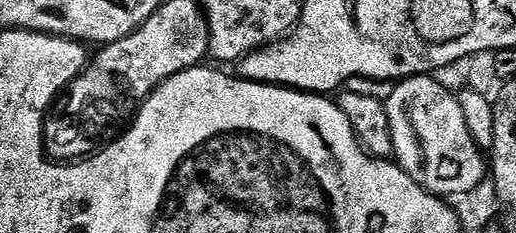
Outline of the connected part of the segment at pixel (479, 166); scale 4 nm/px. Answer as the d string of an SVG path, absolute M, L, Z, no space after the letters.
M433 76L400 79L394 85L390 98L384 101L391 124L395 161L407 171L411 180L415 180L421 187L435 195L452 196L471 192L487 178L487 158L468 131L458 95L435 79Z

